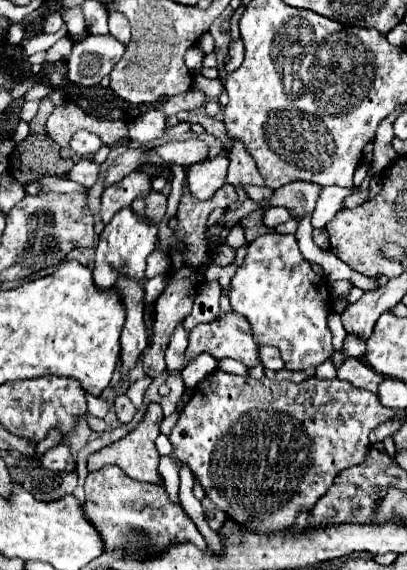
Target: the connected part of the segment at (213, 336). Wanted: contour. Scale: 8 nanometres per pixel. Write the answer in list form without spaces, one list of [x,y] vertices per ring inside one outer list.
[[[222,312],[216,320],[206,322],[206,324],[198,324],[196,328],[190,330],[188,348],[186,348],[184,356],[186,356],[186,362],[192,362],[198,354],[210,352],[216,360],[222,360],[222,358],[228,356],[228,358],[240,360],[242,364],[246,364],[250,368],[250,366],[256,366],[260,362],[256,350],[258,350],[258,344],[252,338],[248,320],[244,316],[240,316],[240,314],[236,314],[236,312]]]

